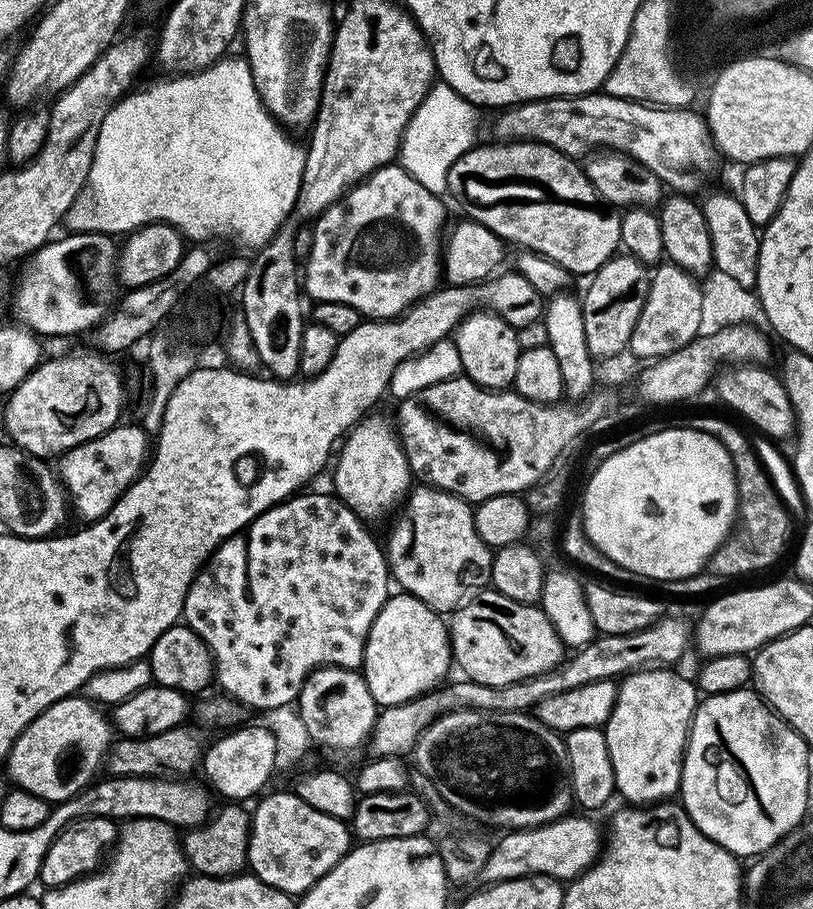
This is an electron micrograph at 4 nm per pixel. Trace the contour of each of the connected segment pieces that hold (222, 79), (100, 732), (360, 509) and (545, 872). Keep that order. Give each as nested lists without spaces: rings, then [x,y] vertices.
[[[225,55],[215,60],[208,68],[201,68],[199,72],[187,74],[172,74],[168,80],[156,80],[149,88],[137,87],[129,91],[122,100],[116,101],[115,106],[106,114],[100,127],[98,142],[94,150],[94,158],[90,166],[88,182],[78,194],[74,206],[63,218],[62,224],[68,232],[107,232],[109,234],[127,234],[135,232],[143,224],[173,224],[180,231],[180,235],[192,242],[208,242],[211,236],[225,236],[228,240],[237,240],[251,250],[259,250],[271,242],[275,232],[286,222],[288,216],[293,215],[300,179],[304,173],[305,149],[300,148],[291,140],[289,133],[275,120],[268,108],[262,102],[258,90],[254,86],[254,74],[250,70],[247,59],[243,55]]]
[[[73,694],[54,702],[26,730],[8,752],[6,775],[15,787],[26,790],[30,794],[38,794],[38,798],[49,802],[63,802],[77,796],[82,789],[97,779],[102,765],[108,755],[108,746],[114,739],[114,728],[103,707],[97,706],[87,695]]]
[[[366,415],[343,437],[334,456],[336,469],[332,472],[336,499],[365,522],[382,519],[384,512],[395,513],[403,505],[414,484],[412,469],[408,466],[408,459],[400,445],[400,437],[396,434],[393,421],[383,420],[376,415]]]
[[[569,814],[567,816],[561,816],[560,819],[555,820],[554,822],[550,822],[549,824],[543,824],[542,826],[538,826],[537,828],[520,828],[517,830],[508,830],[503,833],[504,836],[500,840],[500,845],[497,843],[495,847],[493,847],[492,853],[490,854],[490,858],[486,858],[486,866],[482,866],[482,870],[480,871],[478,880],[481,885],[487,886],[490,884],[497,884],[498,882],[502,882],[503,880],[517,880],[518,878],[522,878],[523,876],[548,876],[551,880],[558,880],[561,882],[571,882],[576,879],[577,876],[581,876],[587,868],[592,867],[593,864],[596,863],[597,860],[600,859],[602,855],[602,828],[599,828],[598,825],[595,824],[594,821],[591,820],[591,815],[588,814],[580,814],[584,816],[576,816],[577,814]]]

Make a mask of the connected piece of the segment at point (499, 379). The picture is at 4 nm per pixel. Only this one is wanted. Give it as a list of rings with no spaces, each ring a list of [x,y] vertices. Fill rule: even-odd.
[[[473,310],[456,325],[454,339],[460,370],[474,383],[483,388],[508,390],[514,385],[514,374],[518,374],[518,358],[522,351],[521,333],[507,324],[497,312]]]

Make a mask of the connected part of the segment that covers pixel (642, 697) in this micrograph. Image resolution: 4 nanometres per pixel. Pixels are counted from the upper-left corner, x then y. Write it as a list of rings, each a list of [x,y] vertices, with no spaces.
[[[649,666],[638,672],[629,672],[619,681],[616,701],[610,718],[604,723],[606,746],[610,750],[610,762],[614,766],[614,782],[617,793],[625,796],[632,806],[647,806],[667,801],[680,790],[680,775],[684,769],[684,751],[688,748],[688,732],[692,728],[692,716],[696,713],[698,689],[691,679],[680,672],[672,672],[668,666]]]

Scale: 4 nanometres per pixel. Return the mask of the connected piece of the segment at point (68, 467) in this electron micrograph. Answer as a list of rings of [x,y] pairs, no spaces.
[[[121,422],[106,434],[65,452],[58,460],[58,475],[68,494],[71,511],[75,515],[77,512],[84,522],[103,518],[136,477],[143,473],[149,456],[149,433],[136,422]]]

